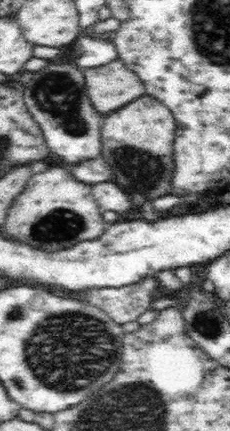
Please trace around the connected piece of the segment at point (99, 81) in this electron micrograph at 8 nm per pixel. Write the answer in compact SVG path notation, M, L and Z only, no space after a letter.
M119 58L98 68L84 69L84 79L88 97L102 118L145 96L140 77Z

